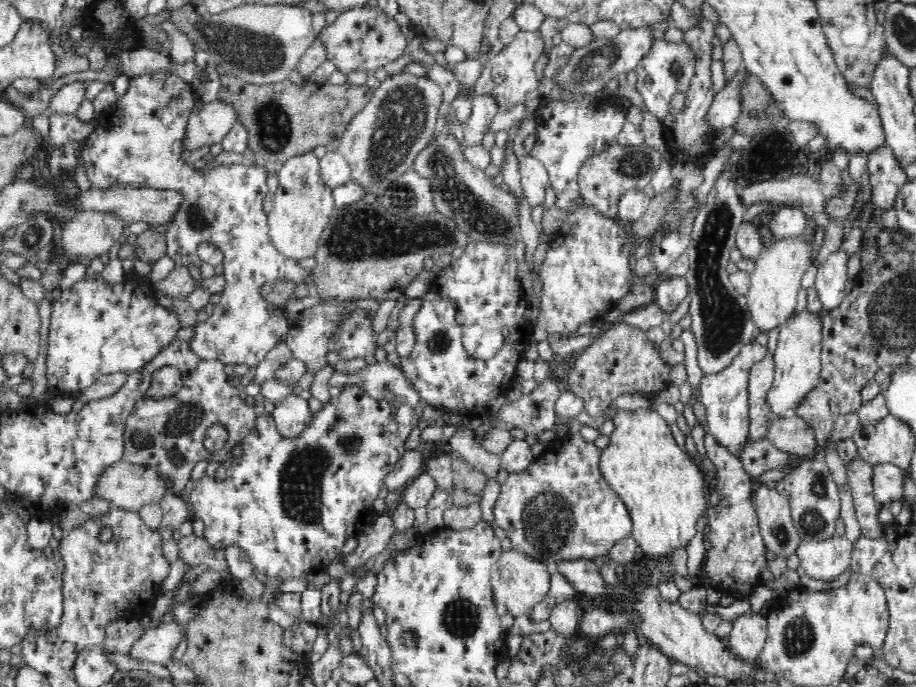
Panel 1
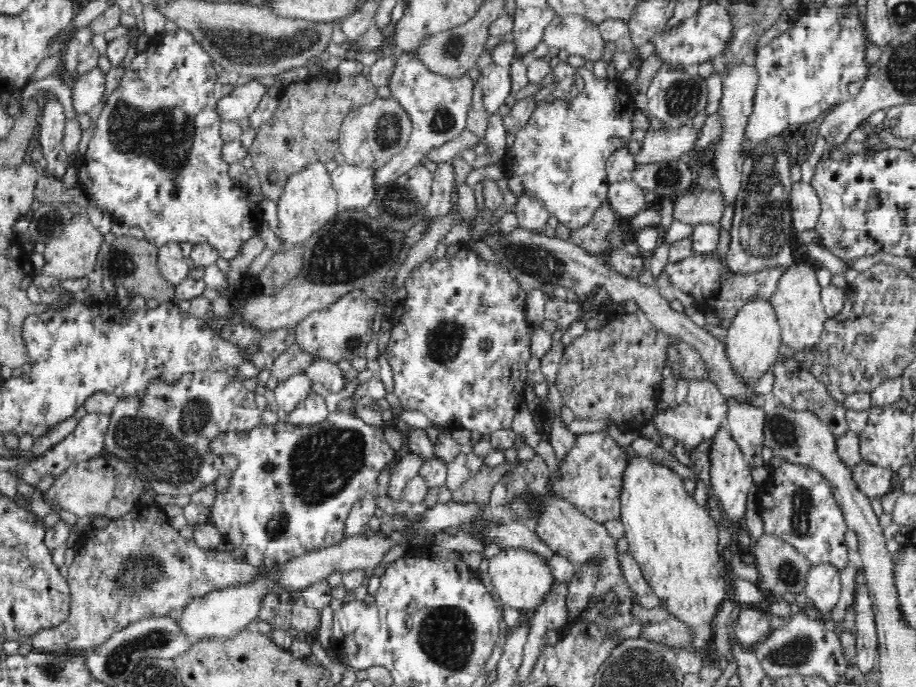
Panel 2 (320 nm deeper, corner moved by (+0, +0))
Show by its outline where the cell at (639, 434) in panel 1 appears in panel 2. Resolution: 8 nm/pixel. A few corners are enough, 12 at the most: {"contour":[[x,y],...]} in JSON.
{"contour":[[634,454],[621,476],[628,553],[714,639],[726,598],[718,528],[680,472]]}

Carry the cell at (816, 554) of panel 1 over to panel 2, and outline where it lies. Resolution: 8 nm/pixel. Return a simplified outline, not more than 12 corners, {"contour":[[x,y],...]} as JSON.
{"contour":[[811,565],[804,591],[817,613],[840,596],[839,569]]}

